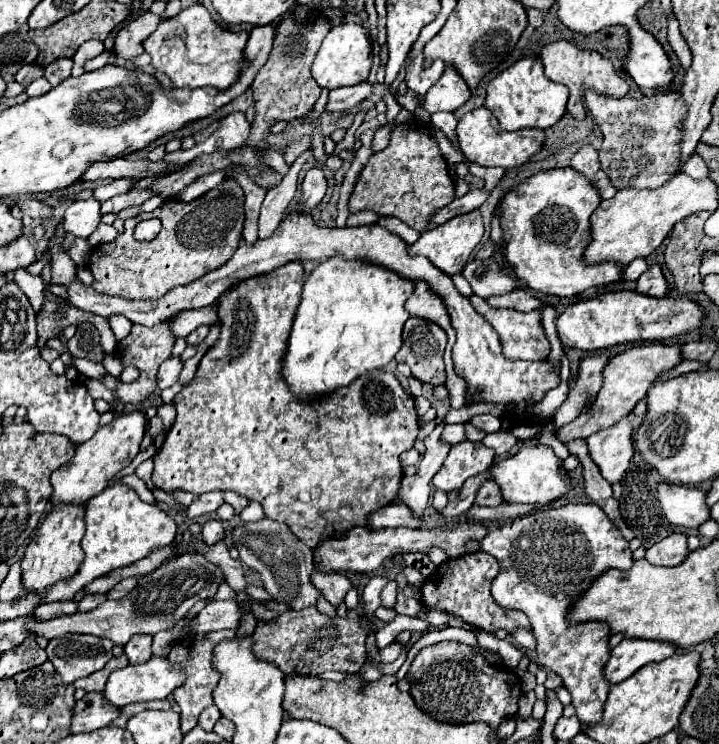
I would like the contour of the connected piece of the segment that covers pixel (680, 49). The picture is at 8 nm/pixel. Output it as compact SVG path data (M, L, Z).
M673 13L667 15L667 29L669 29L669 31L667 31L669 43L671 43L673 51L675 51L675 55L679 57L681 67L683 67L683 69L689 69L689 65L691 65L691 51L687 49L687 43L685 43L685 39L681 37L679 23L677 23L677 19L675 19Z

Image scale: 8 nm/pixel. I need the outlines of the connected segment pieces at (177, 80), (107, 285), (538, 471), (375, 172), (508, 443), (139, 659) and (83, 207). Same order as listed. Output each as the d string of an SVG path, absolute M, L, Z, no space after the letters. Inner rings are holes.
M195 3L183 9L177 17L161 23L143 41L143 49L151 55L153 69L167 73L175 87L215 87L223 91L239 79L247 39L247 31L233 33L221 29L221 25L211 19L209 11Z
M227 179L223 185L191 203L169 199L155 211L141 213L125 221L123 235L117 235L111 243L91 249L87 267L93 273L93 289L127 299L151 299L161 297L167 289L189 285L205 273L221 267L231 259L237 249L237 241L242 239L245 211L241 201L243 189L237 181ZM153 217L161 221L159 235L153 241L137 241L133 237L135 225Z
M523 445L493 467L493 481L499 485L505 503L547 503L563 497L569 491L567 473L557 467L557 455L545 445Z
M413 119L407 125L391 129L391 141L381 153L373 153L365 165L355 191L349 199L349 211L371 209L377 215L391 215L417 231L425 231L431 217L455 199L453 179L437 141L429 133L429 125Z
M501 429L501 431L495 431L495 433L487 435L487 437L483 439L483 443L485 443L487 447L495 449L497 457L505 457L505 455L507 455L515 445L517 445L517 439L513 437L511 431Z
M135 635L125 645L125 655L129 657L129 663L143 663L151 659L151 637L149 635Z
M93 197L85 201L75 201L65 211L65 231L83 239L87 239L97 229L99 221L99 201Z

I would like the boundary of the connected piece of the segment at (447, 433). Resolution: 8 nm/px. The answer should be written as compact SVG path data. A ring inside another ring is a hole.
M445 425L443 433L441 433L441 441L443 441L443 443L455 445L455 443L461 443L463 439L467 439L463 425Z

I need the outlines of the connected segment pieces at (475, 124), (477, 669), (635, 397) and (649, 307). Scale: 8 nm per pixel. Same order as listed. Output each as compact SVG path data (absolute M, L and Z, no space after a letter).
M485 107L473 109L457 125L457 137L459 147L463 155L481 165L481 167L503 167L503 169L515 169L523 163L527 163L535 153L543 149L545 143L545 131L543 129L519 129L519 131L503 131L499 127L499 121L491 111Z
M441 641L421 649L407 671L407 681L411 683L409 693L417 707L445 723L485 721L491 727L499 727L505 717L517 713L517 701L521 697L521 679L513 671L489 665L469 645L457 641Z
M649 343L649 345L637 345L631 347L627 351L623 351L621 355L615 355L605 373L605 381L603 381L603 389L599 391L595 405L587 411L581 413L575 421L567 423L561 427L559 437L563 443L573 441L573 439L585 439L595 431L607 429L611 425L615 425L621 417L629 415L633 411L633 407L647 395L649 387L655 383L655 379L667 371L671 371L673 367L677 367L683 361L681 357L681 345L667 345L667 343Z
M609 291L601 293L587 301L577 301L569 305L555 321L557 335L563 345L581 349L581 351L597 351L617 343L633 343L633 341L665 341L687 331L693 331L701 325L703 309L689 299L653 299L647 295L639 295L635 291Z

